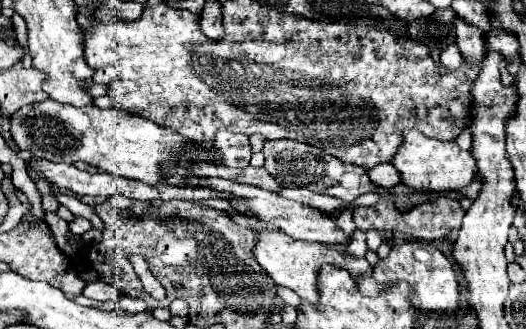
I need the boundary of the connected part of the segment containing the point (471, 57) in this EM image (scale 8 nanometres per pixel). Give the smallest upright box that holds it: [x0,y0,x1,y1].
[451,16,483,62]

